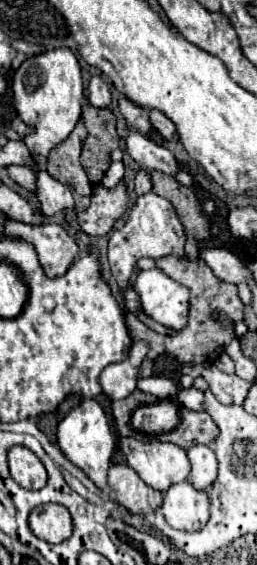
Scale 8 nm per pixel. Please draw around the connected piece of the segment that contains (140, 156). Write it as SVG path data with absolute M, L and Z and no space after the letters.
M130 131L126 135L126 153L140 165L146 169L158 169L162 173L174 175L178 171L178 163L174 159L174 155L162 147L156 145L154 141L150 141L148 137L140 135L138 131Z

